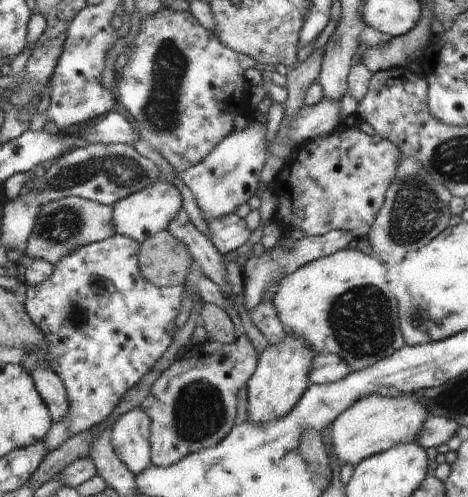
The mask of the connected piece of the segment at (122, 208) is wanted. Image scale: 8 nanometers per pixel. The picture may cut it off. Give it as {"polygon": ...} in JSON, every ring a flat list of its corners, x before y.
{"polygon":[[164,179,154,182,154,184,146,186,144,190,128,195,114,205,114,212,112,212,114,235,122,234,122,236,127,236,140,243,144,242,157,232,166,230,168,224,171,224,172,220,178,216,180,208,182,208,182,196,178,188]]}

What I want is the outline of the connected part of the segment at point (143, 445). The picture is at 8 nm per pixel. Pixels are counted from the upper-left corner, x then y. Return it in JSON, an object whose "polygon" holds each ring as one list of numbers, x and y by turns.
{"polygon":[[140,407,120,415,112,426,112,446,135,476,152,465,150,432,151,420]]}

